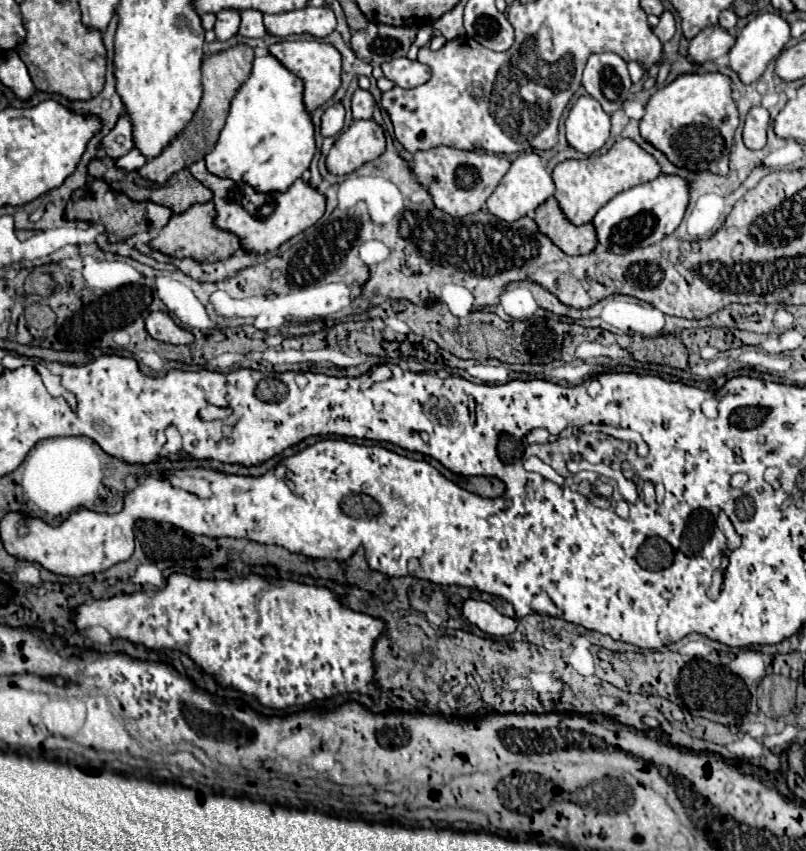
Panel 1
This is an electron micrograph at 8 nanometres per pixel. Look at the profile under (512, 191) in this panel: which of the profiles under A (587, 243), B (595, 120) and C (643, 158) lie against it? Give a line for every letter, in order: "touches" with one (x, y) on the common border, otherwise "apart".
A: touches (542, 203)
B: apart
C: touches (552, 180)

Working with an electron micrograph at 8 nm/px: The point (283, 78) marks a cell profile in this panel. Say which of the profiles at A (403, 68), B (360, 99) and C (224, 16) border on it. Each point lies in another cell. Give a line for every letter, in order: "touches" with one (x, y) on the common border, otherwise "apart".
A: apart
B: apart
C: apart

